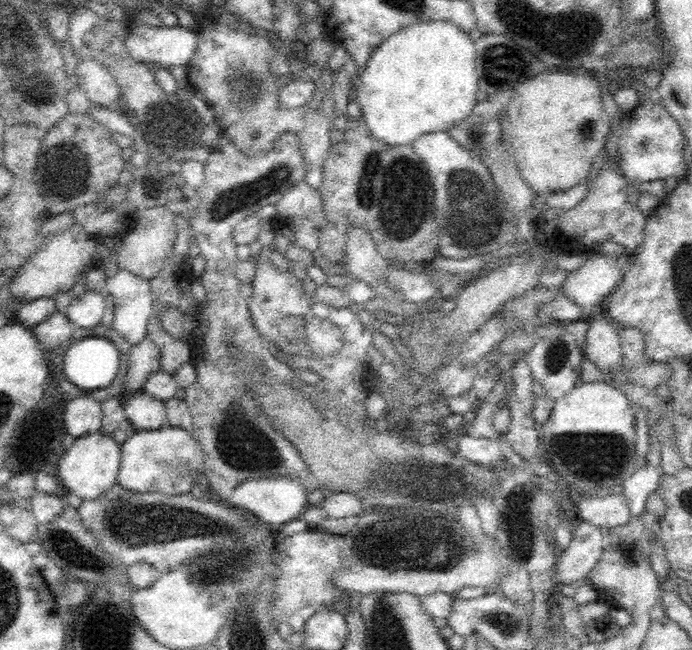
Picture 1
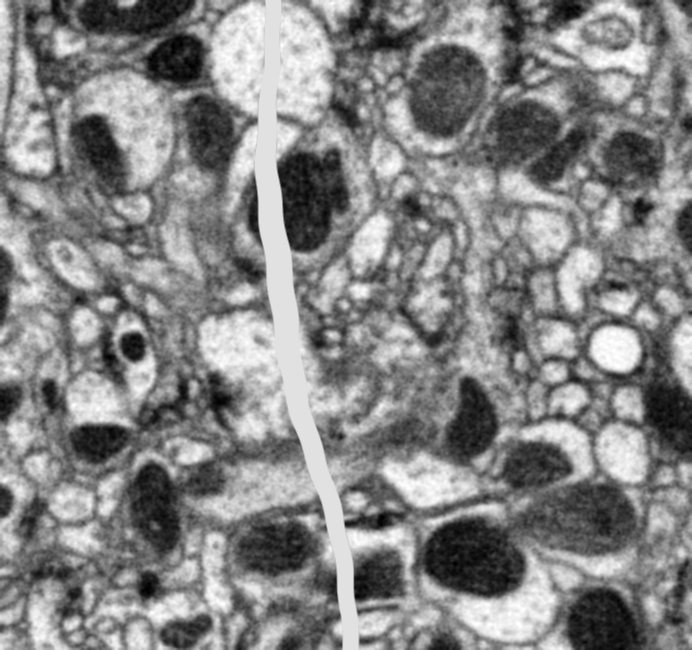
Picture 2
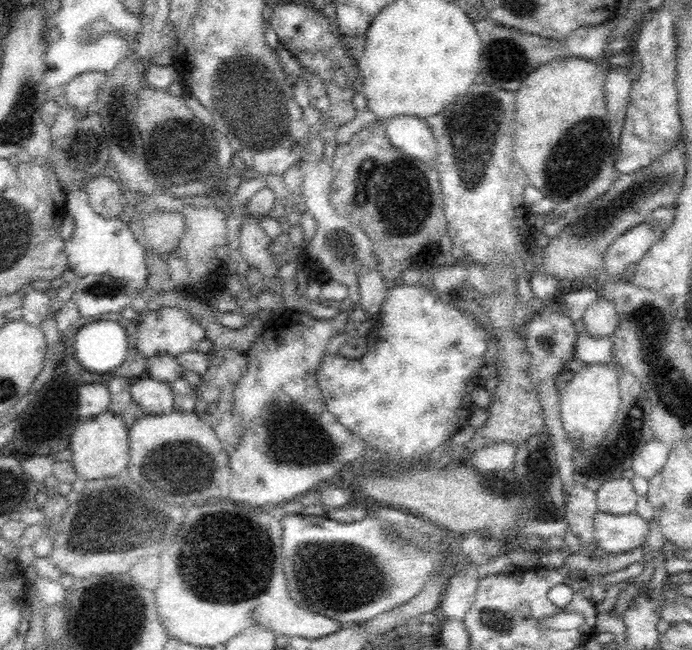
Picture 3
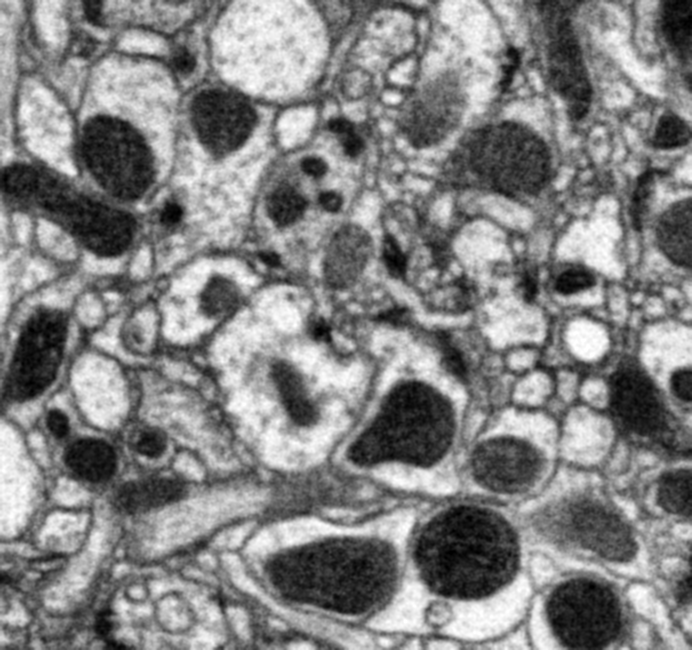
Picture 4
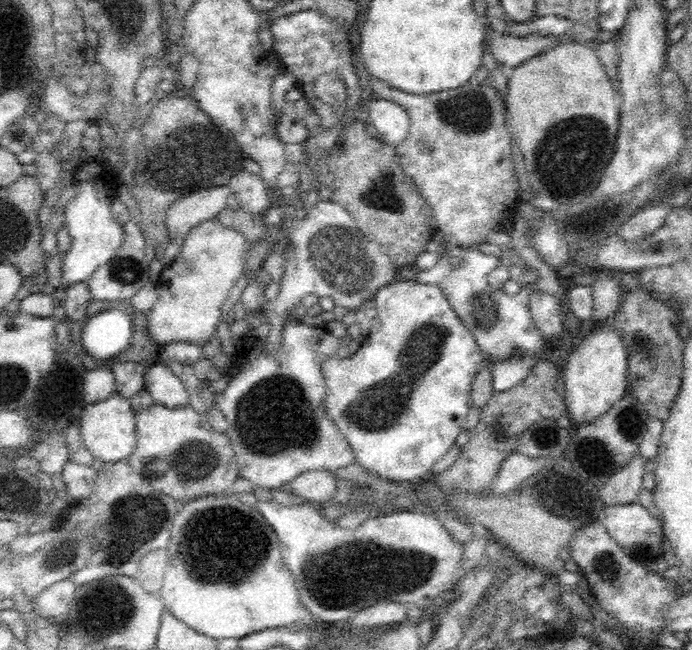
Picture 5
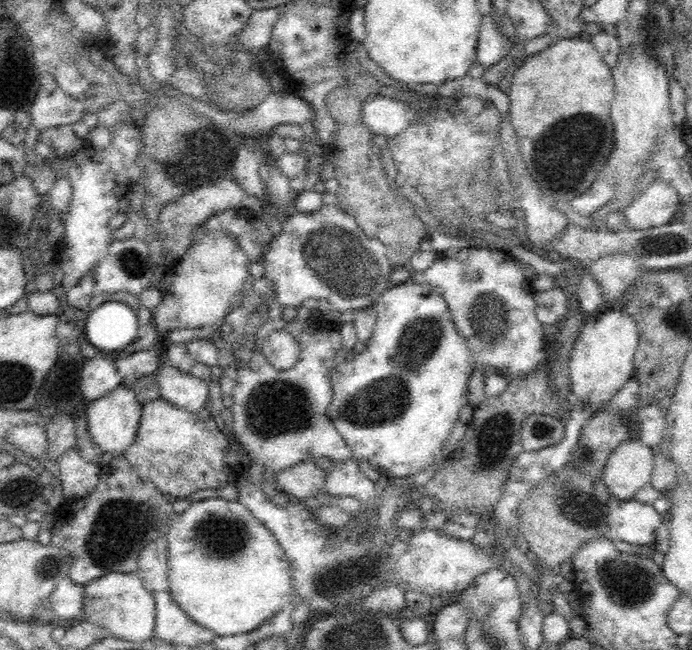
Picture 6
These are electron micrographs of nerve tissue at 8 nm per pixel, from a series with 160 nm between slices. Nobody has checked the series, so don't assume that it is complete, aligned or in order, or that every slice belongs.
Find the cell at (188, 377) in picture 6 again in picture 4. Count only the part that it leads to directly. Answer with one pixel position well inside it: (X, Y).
(533, 389)

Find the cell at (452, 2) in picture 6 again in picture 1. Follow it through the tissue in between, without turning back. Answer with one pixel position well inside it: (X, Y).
(424, 80)

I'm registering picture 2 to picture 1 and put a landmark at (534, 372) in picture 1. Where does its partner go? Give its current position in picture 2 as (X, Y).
(149, 369)

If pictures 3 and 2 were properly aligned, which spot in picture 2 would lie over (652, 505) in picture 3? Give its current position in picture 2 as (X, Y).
(34, 505)

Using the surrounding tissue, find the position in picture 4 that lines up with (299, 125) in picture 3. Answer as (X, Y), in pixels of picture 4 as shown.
(392, 125)

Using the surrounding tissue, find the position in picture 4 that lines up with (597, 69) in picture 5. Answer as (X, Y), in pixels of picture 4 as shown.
(94, 69)

